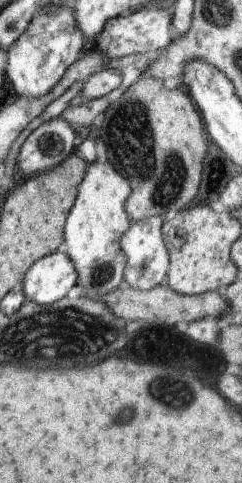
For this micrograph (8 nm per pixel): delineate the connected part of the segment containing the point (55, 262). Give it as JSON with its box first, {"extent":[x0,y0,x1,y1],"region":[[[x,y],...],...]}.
{"extent":[21,250,76,305],"region":[[[57,250],[37,259],[21,281],[21,291],[26,301],[36,301],[38,305],[48,305],[60,297],[76,283],[76,271],[72,261]]]}

